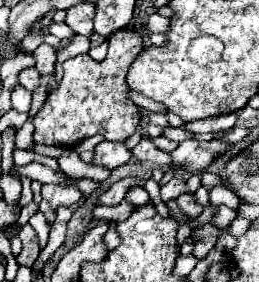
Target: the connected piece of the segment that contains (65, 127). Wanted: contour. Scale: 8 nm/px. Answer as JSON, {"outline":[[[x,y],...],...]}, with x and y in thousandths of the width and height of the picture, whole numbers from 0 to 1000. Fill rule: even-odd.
{"outline":[[[459,106],[421,135],[421,177],[398,220],[359,213],[344,191],[305,191],[290,206],[251,213],[236,227],[243,277],[228,284],[220,312],[197,319],[181,362],[127,418],[135,504],[282,525],[367,475],[390,475],[405,482],[405,496],[444,504],[490,496],[537,447],[537,376],[521,376],[490,348],[483,270],[544,177],[544,121],[514,106]]]}

